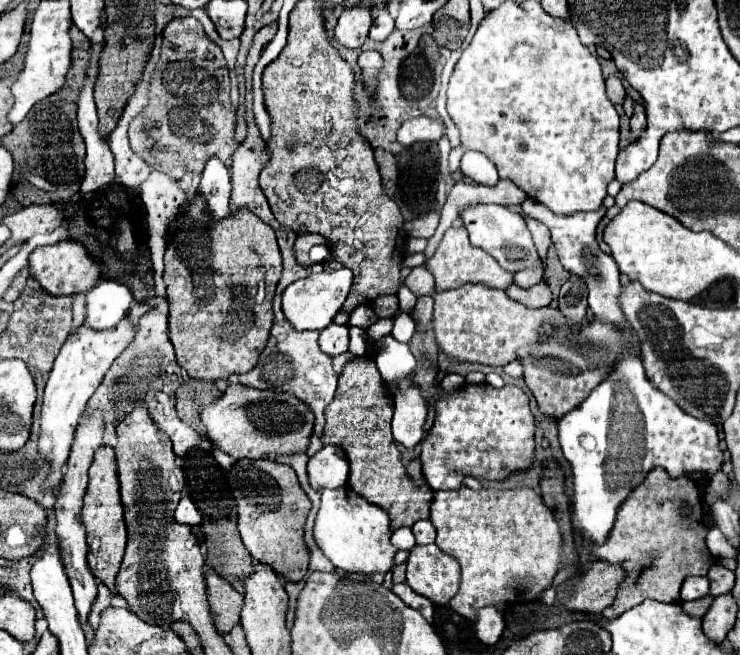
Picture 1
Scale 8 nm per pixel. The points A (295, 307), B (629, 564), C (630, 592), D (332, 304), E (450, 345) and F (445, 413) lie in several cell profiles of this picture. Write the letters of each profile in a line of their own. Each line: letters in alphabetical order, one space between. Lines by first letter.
A D
B C
E
F

